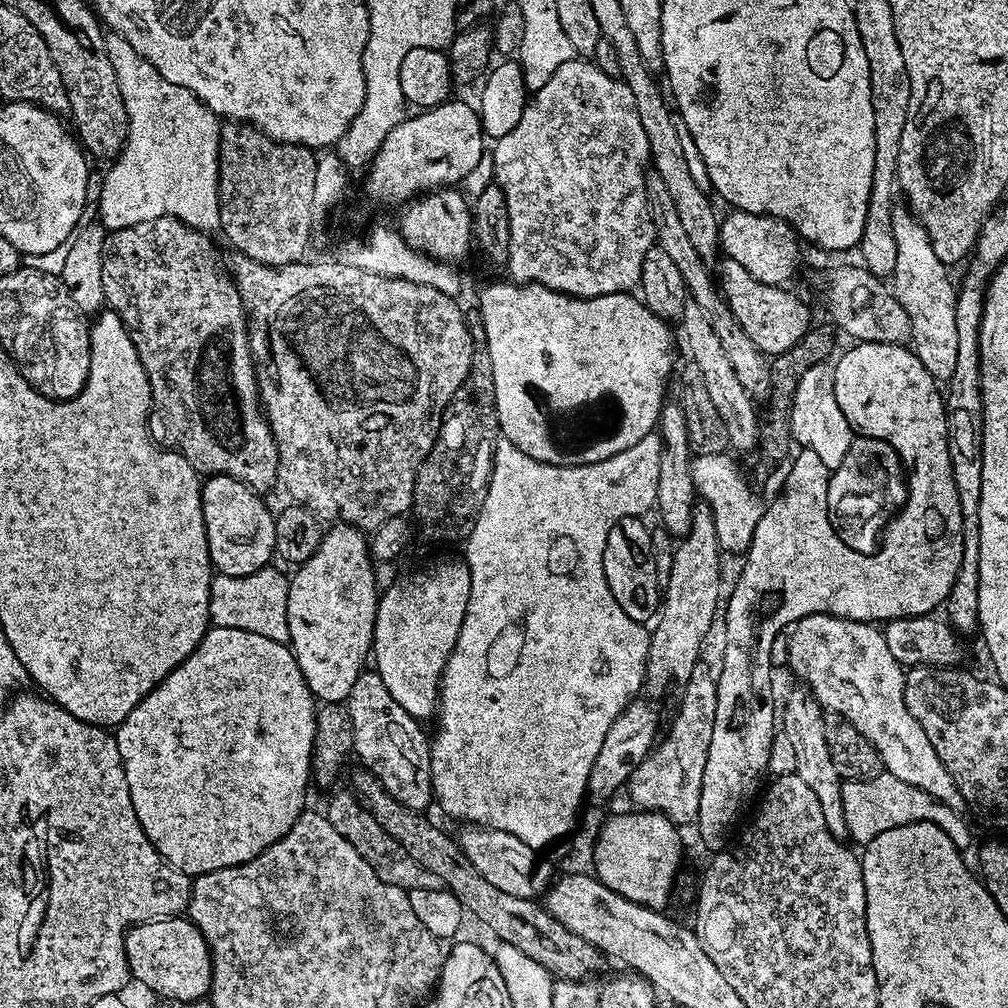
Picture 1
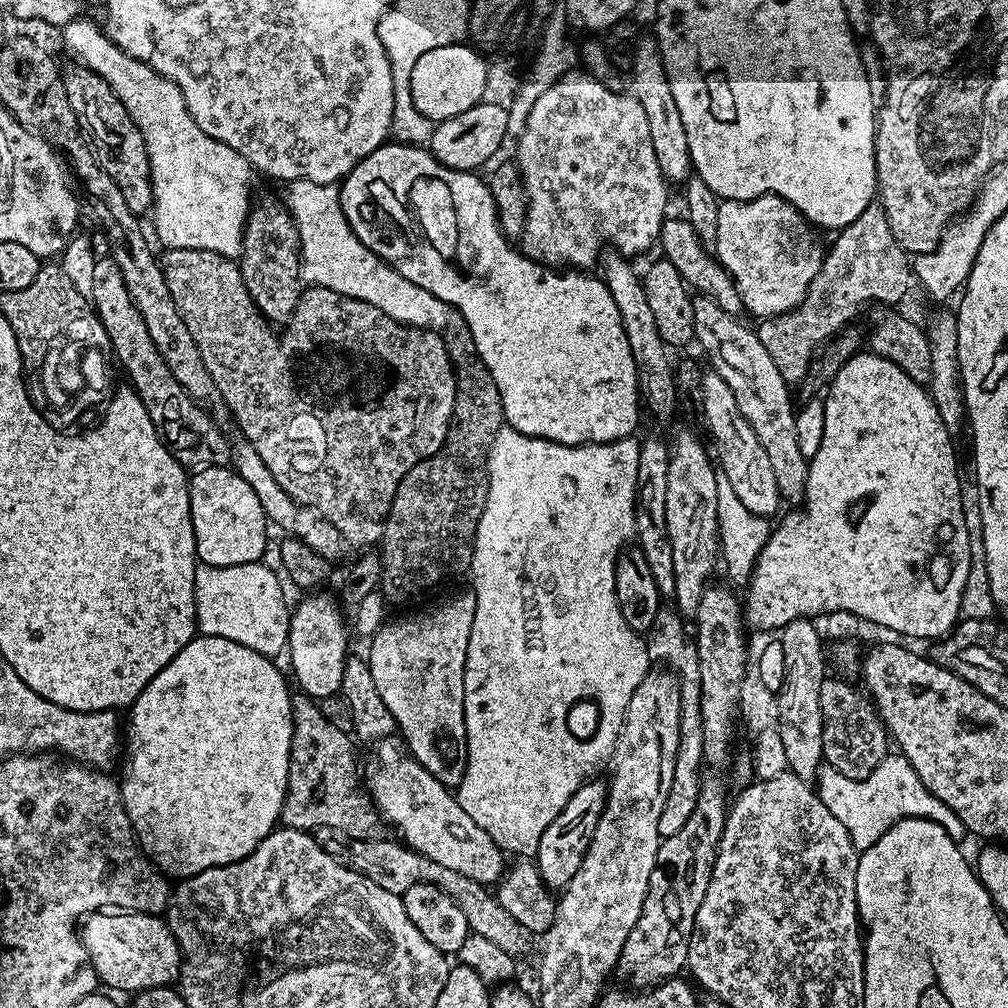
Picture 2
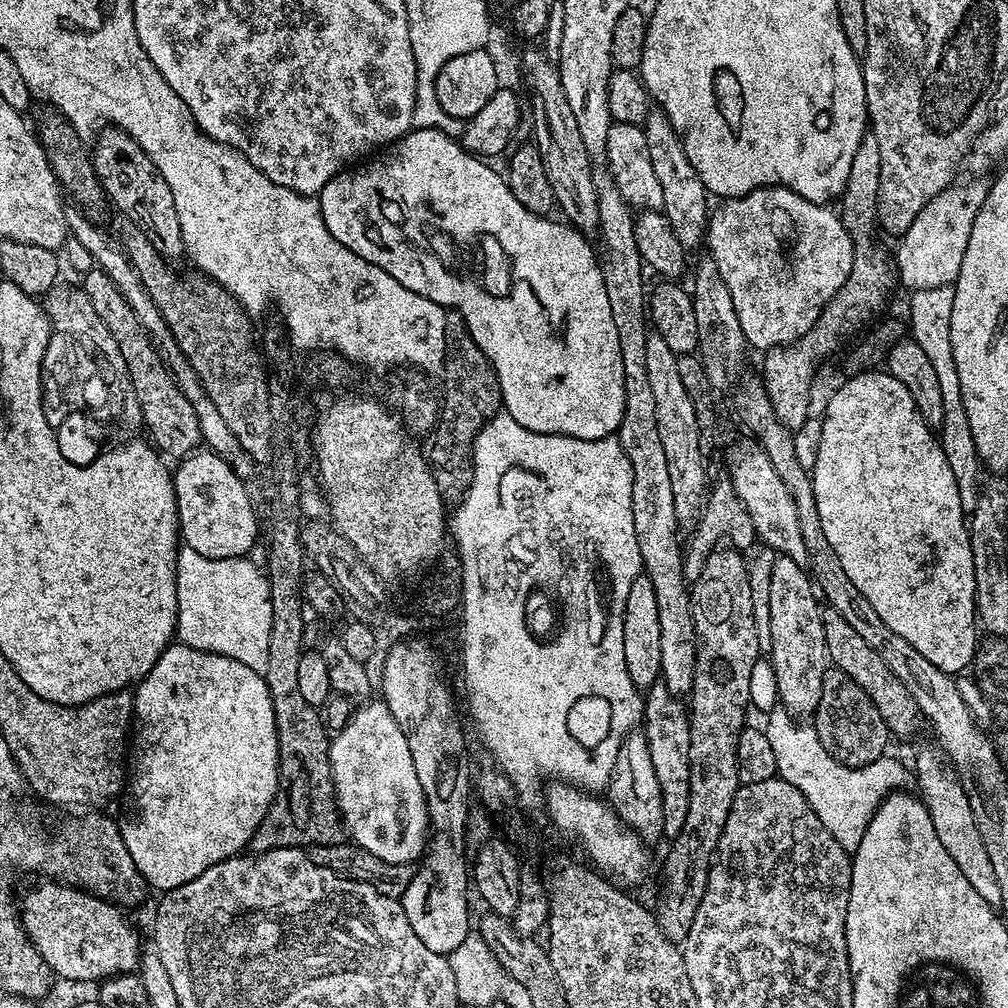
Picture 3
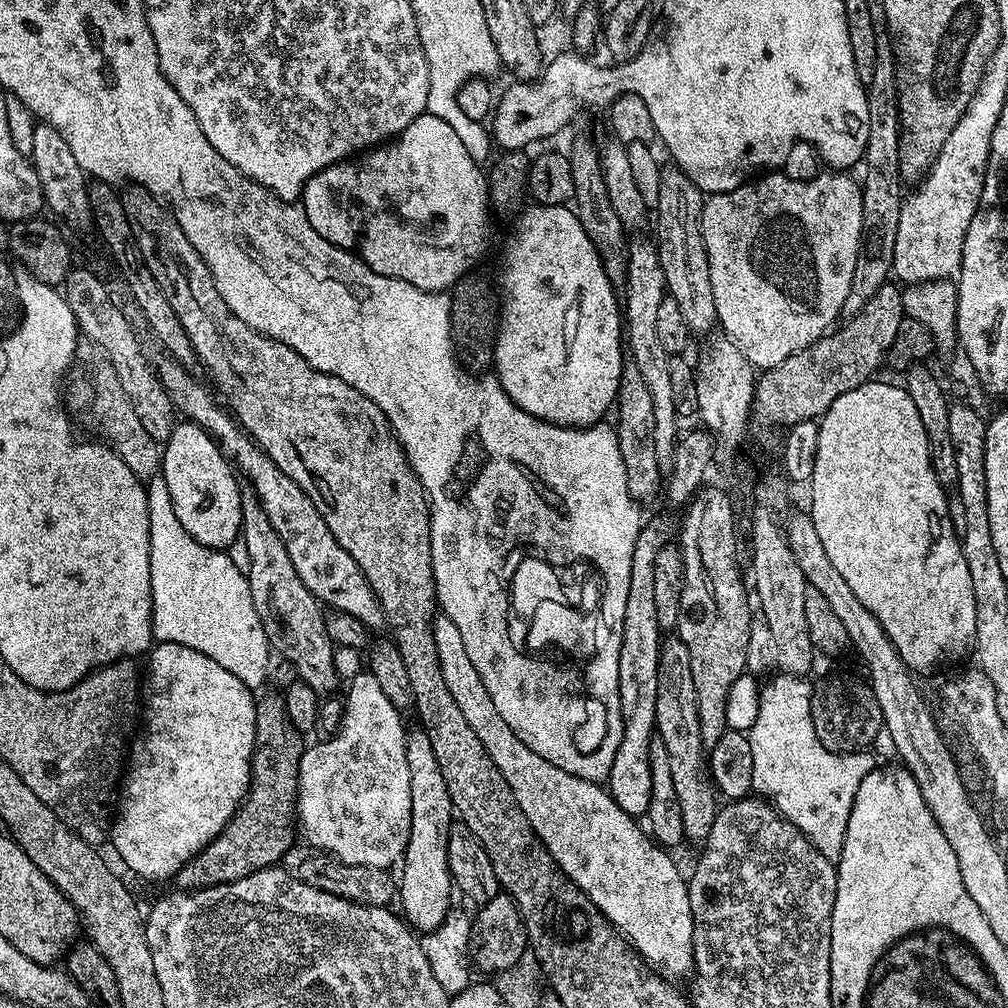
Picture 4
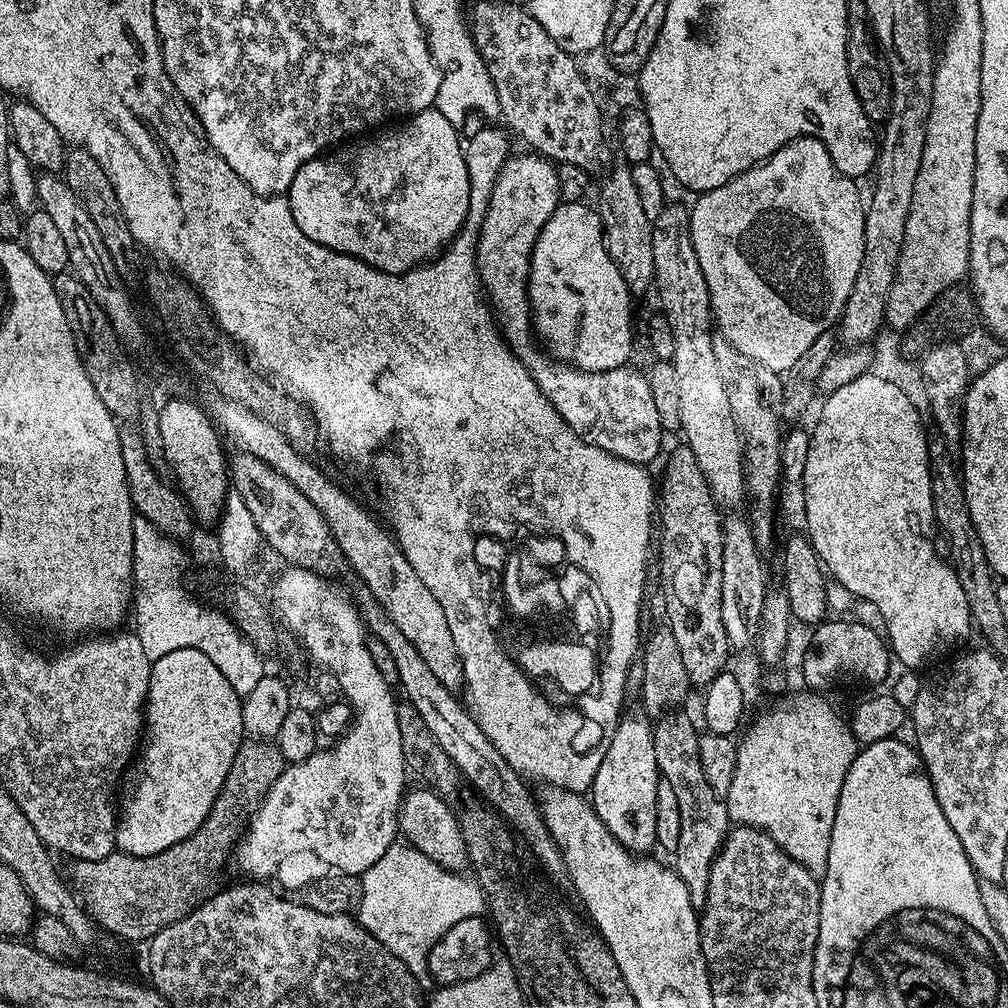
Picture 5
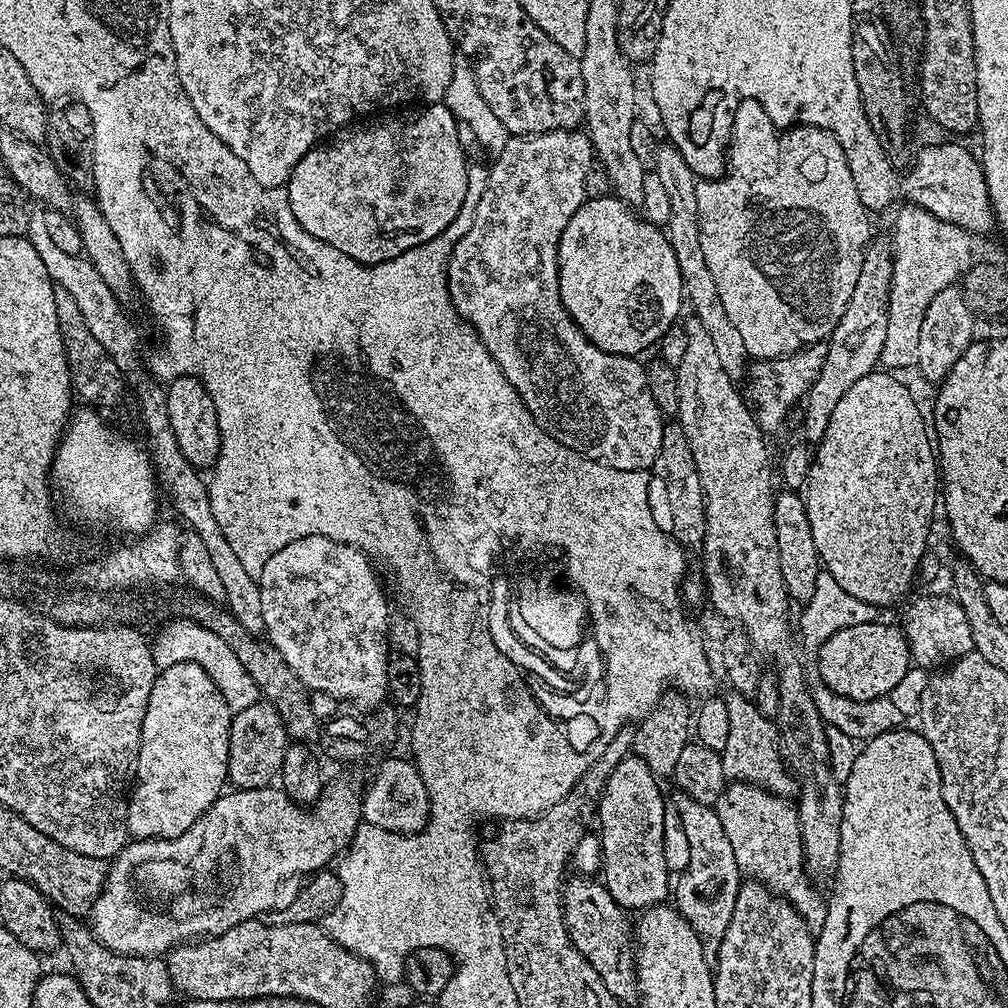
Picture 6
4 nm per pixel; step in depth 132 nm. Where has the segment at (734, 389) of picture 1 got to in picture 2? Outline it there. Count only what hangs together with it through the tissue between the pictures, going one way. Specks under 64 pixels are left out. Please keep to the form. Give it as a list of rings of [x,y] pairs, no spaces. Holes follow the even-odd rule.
[[[708,370],[700,378],[699,400],[700,408],[704,411],[704,424],[716,443],[714,456],[718,461],[719,471],[726,478],[730,478],[734,494],[738,494],[738,498],[748,510],[759,516],[772,518],[782,505],[774,469],[770,466],[769,456],[758,442],[757,435],[750,428],[750,422],[742,416],[741,410],[738,410],[737,399],[734,398],[732,389],[718,373]]]

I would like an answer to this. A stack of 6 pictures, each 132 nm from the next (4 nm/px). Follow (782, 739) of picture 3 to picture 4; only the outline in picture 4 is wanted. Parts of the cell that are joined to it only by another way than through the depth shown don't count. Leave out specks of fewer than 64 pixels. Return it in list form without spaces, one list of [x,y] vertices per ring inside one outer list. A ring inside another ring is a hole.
[[[776,674],[772,678],[768,685],[765,683],[760,688],[758,718],[751,731],[747,733],[754,754],[753,789],[761,797],[769,798],[784,819],[790,821],[799,832],[804,833],[828,860],[839,861],[858,788],[862,786],[862,780],[878,766],[877,753],[872,750],[861,750],[841,754],[822,746],[812,721],[813,685],[807,684],[804,676]]]

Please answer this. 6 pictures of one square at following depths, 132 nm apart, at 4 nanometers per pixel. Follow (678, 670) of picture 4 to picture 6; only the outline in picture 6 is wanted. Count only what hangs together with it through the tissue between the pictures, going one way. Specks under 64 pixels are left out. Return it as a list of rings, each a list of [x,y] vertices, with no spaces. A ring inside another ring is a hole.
[[[683,794],[677,797],[674,803],[682,818],[682,827],[686,830],[686,839],[690,841],[690,862],[686,870],[679,873],[677,880],[680,881],[677,884],[675,881],[674,907],[683,914],[686,922],[690,922],[694,934],[698,934],[705,956],[712,958],[720,949],[722,938],[726,938],[726,926],[730,926],[730,914],[734,914],[734,902],[738,898],[742,873],[715,807],[700,804]]]

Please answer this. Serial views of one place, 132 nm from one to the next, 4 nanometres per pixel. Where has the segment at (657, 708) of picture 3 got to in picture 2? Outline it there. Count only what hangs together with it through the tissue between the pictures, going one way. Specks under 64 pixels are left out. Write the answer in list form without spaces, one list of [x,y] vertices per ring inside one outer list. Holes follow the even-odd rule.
[[[662,606],[655,616],[652,627],[648,629],[647,645],[649,657],[665,660],[667,667],[675,671],[680,682],[680,749],[674,762],[674,782],[670,786],[670,794],[666,798],[666,806],[662,810],[662,818],[658,818],[658,830],[661,837],[678,834],[690,814],[694,814],[694,806],[698,802],[700,777],[704,762],[704,738],[702,732],[702,710],[700,709],[700,663],[696,653],[696,645],[691,639],[683,640],[685,617],[675,607]]]

